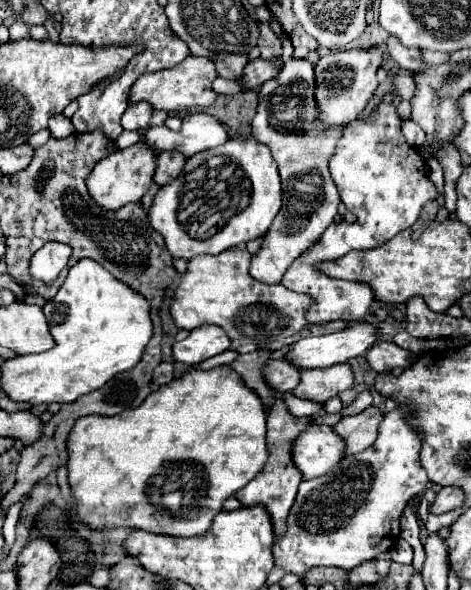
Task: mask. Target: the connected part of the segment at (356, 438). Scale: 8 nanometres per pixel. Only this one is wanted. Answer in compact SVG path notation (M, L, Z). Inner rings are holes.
M371 406L365 412L357 414L357 416L345 416L337 424L331 426L333 432L337 436L341 436L341 440L345 442L345 456L359 454L375 442L377 426L379 426L381 418L383 418L383 414L379 412L379 408Z

